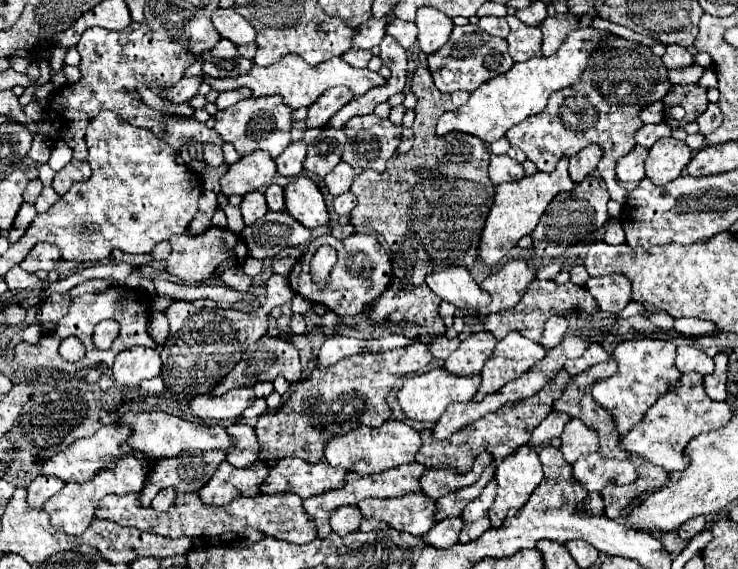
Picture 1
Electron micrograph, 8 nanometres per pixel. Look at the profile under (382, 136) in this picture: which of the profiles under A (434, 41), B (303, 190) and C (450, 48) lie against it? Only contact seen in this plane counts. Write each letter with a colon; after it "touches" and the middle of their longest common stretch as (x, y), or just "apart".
A: apart
B: apart
C: apart

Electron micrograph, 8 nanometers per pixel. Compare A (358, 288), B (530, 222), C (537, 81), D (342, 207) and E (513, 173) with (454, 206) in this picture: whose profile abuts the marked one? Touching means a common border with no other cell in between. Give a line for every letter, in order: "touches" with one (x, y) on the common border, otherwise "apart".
A: touches (384, 289)
B: touches (485, 220)
C: touches (458, 131)
D: touches (356, 201)
E: touches (488, 170)

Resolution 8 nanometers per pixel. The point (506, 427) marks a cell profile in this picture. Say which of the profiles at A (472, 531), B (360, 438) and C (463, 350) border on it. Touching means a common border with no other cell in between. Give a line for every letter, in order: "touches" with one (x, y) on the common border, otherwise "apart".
A: apart
B: touches (419, 446)
C: apart

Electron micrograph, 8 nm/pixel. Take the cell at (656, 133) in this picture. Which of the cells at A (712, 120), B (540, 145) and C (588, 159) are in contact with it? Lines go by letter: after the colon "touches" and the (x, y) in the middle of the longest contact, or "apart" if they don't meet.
A: apart
B: touches (635, 132)
C: apart

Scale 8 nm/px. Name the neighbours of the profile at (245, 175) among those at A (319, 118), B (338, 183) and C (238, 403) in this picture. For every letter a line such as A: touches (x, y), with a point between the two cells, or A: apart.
A: apart
B: apart
C: apart

